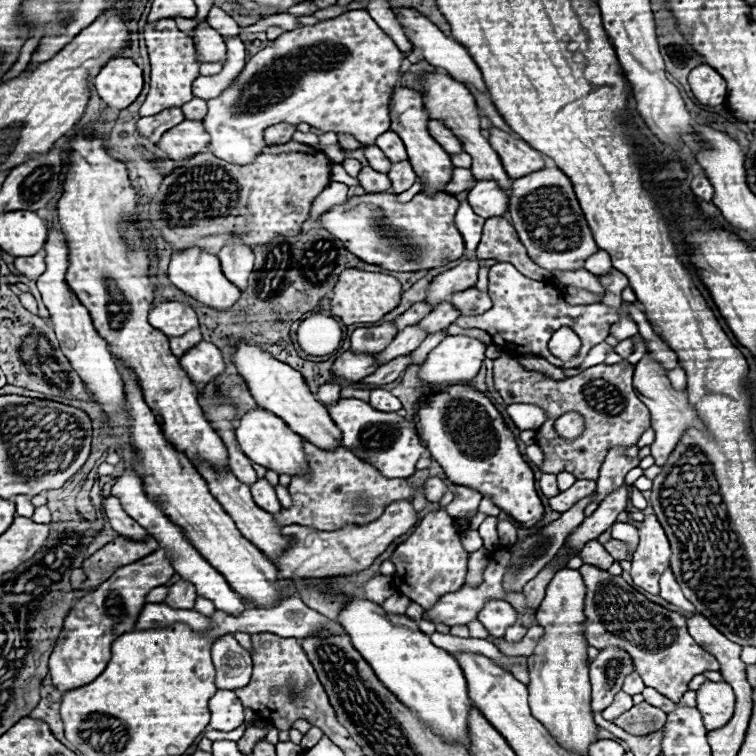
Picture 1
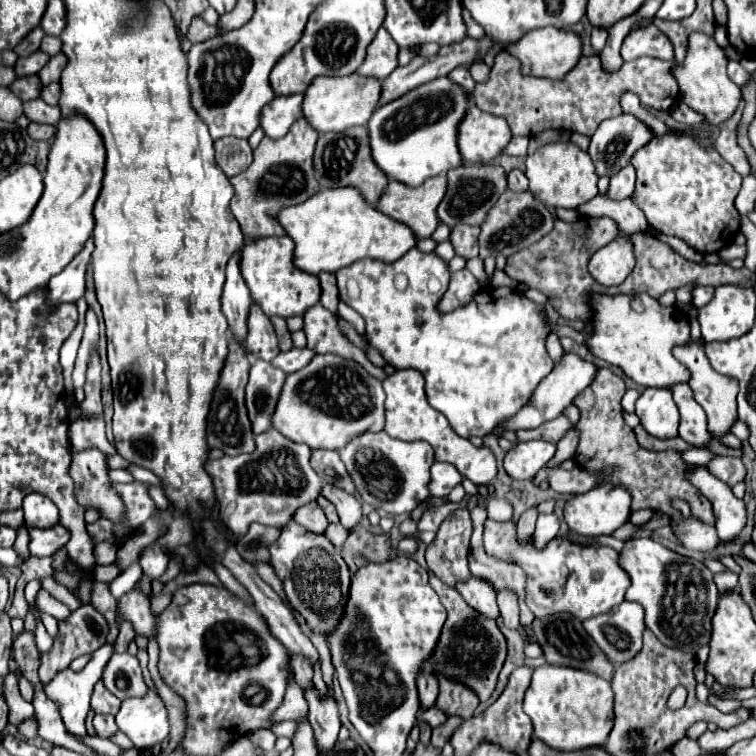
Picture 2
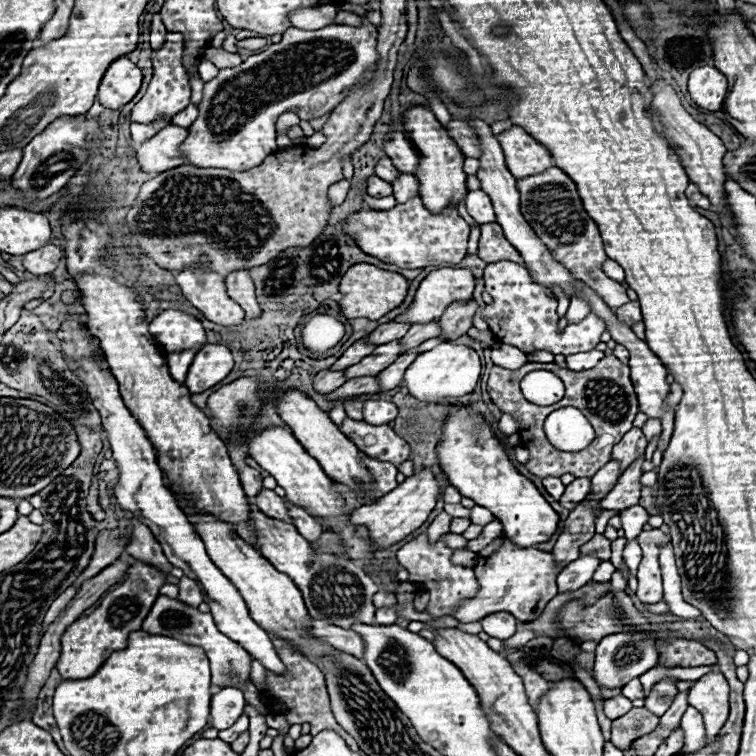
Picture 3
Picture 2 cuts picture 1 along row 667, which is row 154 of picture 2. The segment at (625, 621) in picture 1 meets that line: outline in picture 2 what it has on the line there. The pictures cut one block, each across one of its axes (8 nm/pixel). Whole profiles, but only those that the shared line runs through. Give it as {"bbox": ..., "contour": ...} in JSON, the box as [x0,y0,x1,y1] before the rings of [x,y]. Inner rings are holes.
{"bbox":[632,134,742,254],"contour":[[[690,134],[654,136],[632,156],[632,166],[638,176],[632,200],[646,214],[654,232],[682,238],[702,254],[714,254],[732,244],[740,230],[734,198],[742,176],[728,166],[714,146],[702,146]]]}

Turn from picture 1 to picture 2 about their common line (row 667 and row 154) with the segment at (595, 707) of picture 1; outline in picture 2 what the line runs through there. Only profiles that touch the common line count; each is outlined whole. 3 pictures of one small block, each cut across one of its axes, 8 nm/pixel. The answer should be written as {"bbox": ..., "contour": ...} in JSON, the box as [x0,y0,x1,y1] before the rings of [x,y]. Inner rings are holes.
{"bbox":[590,114,654,176],"contour":[[[620,114],[604,120],[590,140],[590,158],[598,176],[612,176],[624,168],[634,152],[654,138],[650,126],[634,114]]]}

